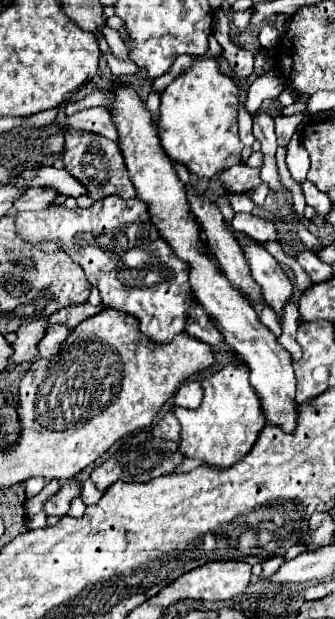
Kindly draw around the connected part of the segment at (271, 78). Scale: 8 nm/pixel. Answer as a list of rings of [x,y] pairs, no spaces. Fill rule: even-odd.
[[[271,70],[258,77],[249,89],[245,102],[246,110],[251,114],[257,112],[263,100],[279,96],[284,89],[284,84],[285,78],[278,70]]]

